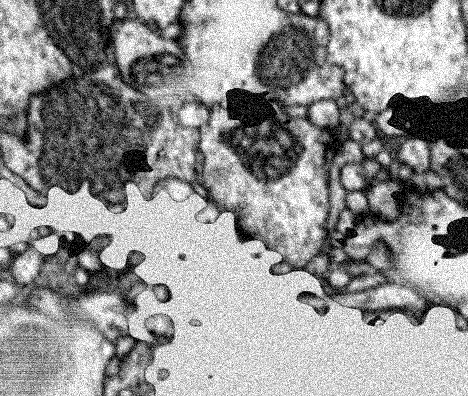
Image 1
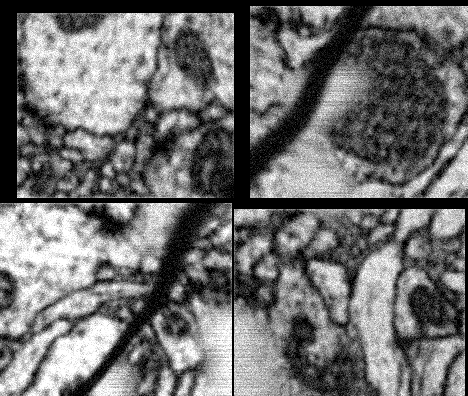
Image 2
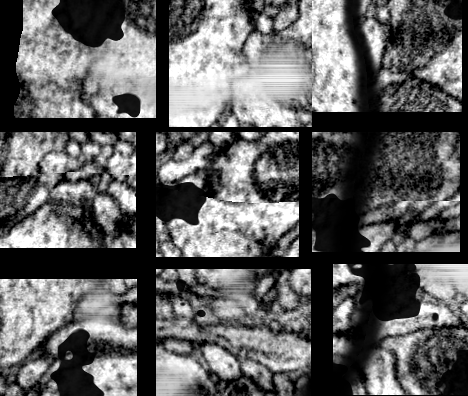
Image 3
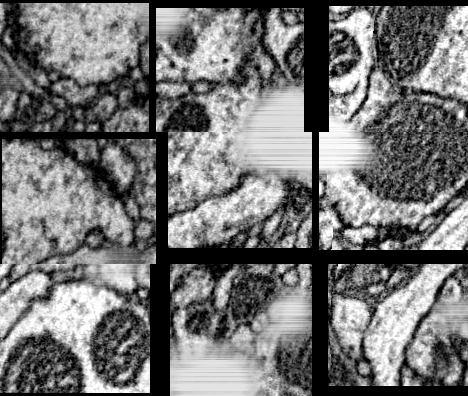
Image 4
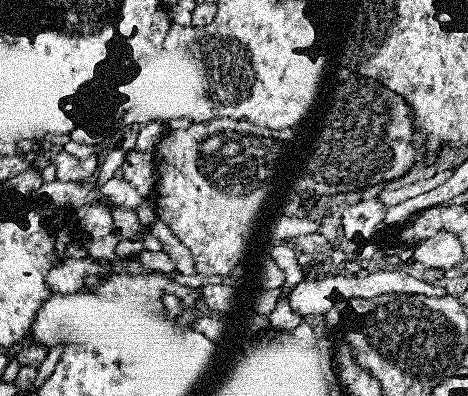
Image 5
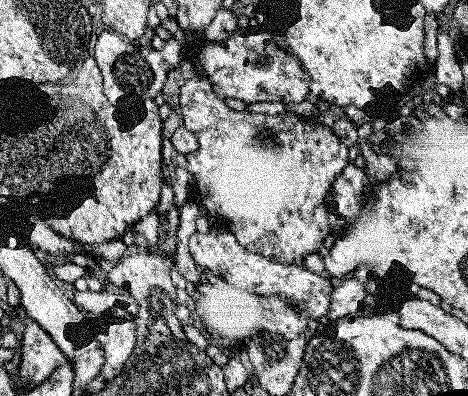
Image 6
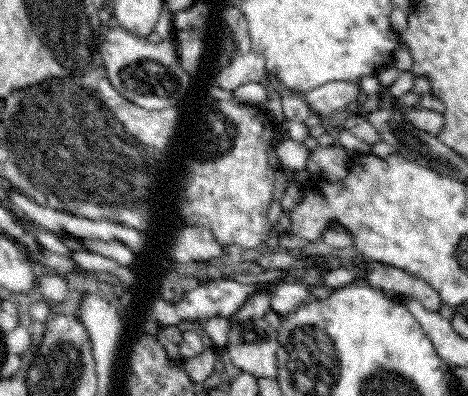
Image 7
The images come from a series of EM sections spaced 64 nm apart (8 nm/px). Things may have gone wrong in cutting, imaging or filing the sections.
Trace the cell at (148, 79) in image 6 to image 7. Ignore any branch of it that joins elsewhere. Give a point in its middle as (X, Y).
(145, 73)

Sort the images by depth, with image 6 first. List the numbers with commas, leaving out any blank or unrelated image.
6, 4, 2, 7, 1, 3, 5

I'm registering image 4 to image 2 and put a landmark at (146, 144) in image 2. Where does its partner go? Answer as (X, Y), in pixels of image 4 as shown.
(127, 97)

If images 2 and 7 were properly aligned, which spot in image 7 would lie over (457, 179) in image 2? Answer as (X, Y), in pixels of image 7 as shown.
(1, 219)

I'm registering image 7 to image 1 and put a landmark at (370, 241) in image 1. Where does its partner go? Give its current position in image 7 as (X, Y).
(321, 213)

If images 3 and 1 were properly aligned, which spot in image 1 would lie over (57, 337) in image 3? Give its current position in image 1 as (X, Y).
(440, 302)

